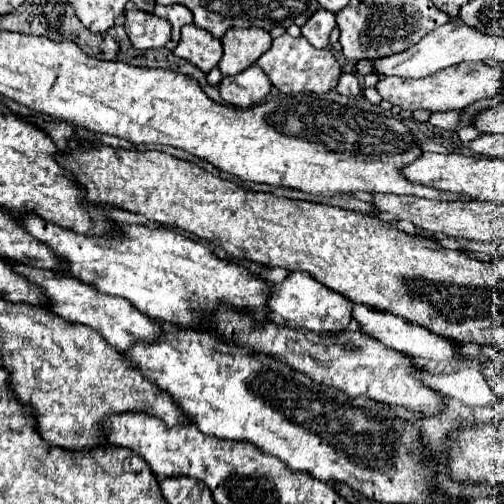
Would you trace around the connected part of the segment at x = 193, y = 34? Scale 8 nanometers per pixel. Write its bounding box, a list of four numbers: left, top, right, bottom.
[173,24,221,74]

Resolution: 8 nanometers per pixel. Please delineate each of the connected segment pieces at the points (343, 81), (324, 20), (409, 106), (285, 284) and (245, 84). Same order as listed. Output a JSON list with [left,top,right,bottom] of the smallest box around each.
[[337,72,361,96],[301,10,337,48],[377,62,503,112],[267,270,353,332],[219,66,273,108]]

